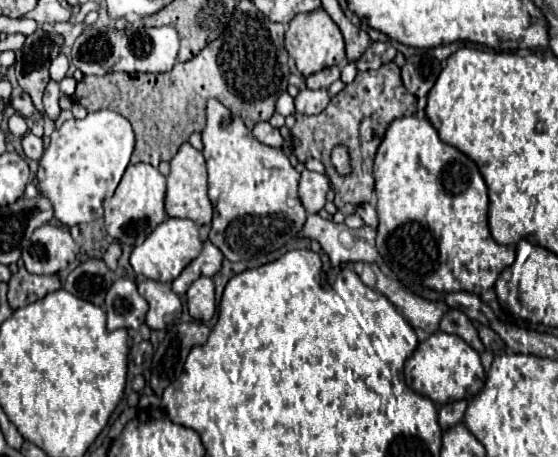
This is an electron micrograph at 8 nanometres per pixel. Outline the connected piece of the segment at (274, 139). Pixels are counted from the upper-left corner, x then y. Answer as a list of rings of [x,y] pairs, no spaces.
[[[256,122],[256,126],[252,128],[252,134],[256,140],[260,140],[262,144],[266,146],[274,146],[274,148],[280,148],[282,146],[282,136],[278,132],[278,128],[270,126],[268,122]]]

